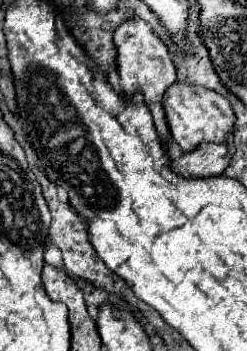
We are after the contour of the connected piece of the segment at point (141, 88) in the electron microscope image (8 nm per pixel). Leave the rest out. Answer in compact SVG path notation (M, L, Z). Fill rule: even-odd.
M130 19L124 25L120 25L114 33L114 43L118 45L118 75L120 75L120 87L122 87L124 97L130 99L136 93L142 93L144 103L148 105L148 109L154 117L154 125L158 129L160 141L162 141L164 147L168 147L170 129L168 129L168 123L166 123L166 111L162 107L162 99L164 99L166 91L178 81L176 67L170 59L168 47L140 19Z

